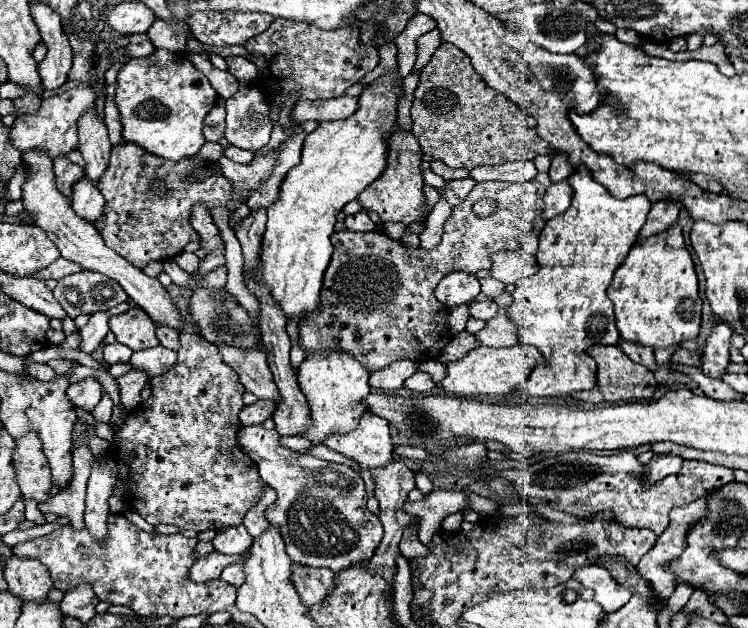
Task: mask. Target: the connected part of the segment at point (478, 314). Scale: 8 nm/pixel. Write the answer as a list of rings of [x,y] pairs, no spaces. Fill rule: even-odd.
[[[485,300],[485,302],[475,302],[471,306],[471,316],[473,318],[481,318],[481,320],[491,320],[499,314],[499,306],[493,300]]]

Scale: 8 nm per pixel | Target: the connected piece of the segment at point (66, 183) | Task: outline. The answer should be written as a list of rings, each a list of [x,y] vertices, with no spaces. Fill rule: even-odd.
[[[57,156],[53,160],[53,172],[55,172],[55,184],[57,190],[71,200],[73,196],[73,186],[83,178],[83,168],[77,164],[71,164],[65,156]]]

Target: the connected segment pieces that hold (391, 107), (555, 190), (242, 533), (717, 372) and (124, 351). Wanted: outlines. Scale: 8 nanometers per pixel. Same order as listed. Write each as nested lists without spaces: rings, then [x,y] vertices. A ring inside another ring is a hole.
[[[389,72],[381,78],[377,78],[371,88],[367,88],[359,98],[359,108],[355,116],[347,120],[337,122],[321,122],[317,130],[307,134],[301,162],[299,166],[291,168],[283,180],[283,188],[279,188],[279,200],[267,208],[267,230],[261,240],[261,252],[259,252],[259,266],[251,270],[251,278],[259,280],[259,284],[267,286],[271,292],[271,298],[287,320],[301,322],[319,306],[319,290],[323,272],[329,264],[329,258],[333,254],[331,234],[337,222],[337,212],[343,210],[343,206],[359,196],[363,188],[367,188],[373,180],[381,176],[385,170],[385,158],[387,158],[387,144],[385,134],[395,124],[397,114],[397,98],[401,96],[401,82],[397,82],[397,72]]]
[[[567,180],[551,184],[545,192],[545,198],[543,198],[543,202],[545,202],[543,216],[547,220],[559,216],[561,212],[565,212],[571,206],[571,200],[573,200],[573,192],[571,192],[571,184]]]
[[[243,524],[219,530],[217,536],[213,538],[215,550],[223,552],[223,554],[247,552],[251,548],[251,542],[253,542],[253,536],[247,532],[247,528]]]
[[[717,324],[711,332],[711,336],[705,342],[703,348],[703,362],[701,362],[701,370],[705,372],[705,376],[711,378],[721,378],[727,374],[727,366],[729,362],[729,338],[731,338],[731,328],[727,328],[727,324]]]
[[[113,342],[113,344],[107,344],[103,348],[103,358],[107,364],[115,364],[115,362],[127,362],[131,358],[131,348],[127,348],[125,344],[119,344],[119,342]]]

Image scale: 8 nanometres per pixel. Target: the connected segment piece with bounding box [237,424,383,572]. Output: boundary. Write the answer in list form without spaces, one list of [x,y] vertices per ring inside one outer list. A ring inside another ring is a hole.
[[[243,426],[237,434],[243,452],[257,464],[259,476],[277,490],[277,502],[265,516],[281,528],[287,554],[305,566],[331,568],[333,572],[365,564],[383,538],[379,518],[367,508],[363,478],[349,466],[291,452],[279,446],[279,434],[263,426]]]

